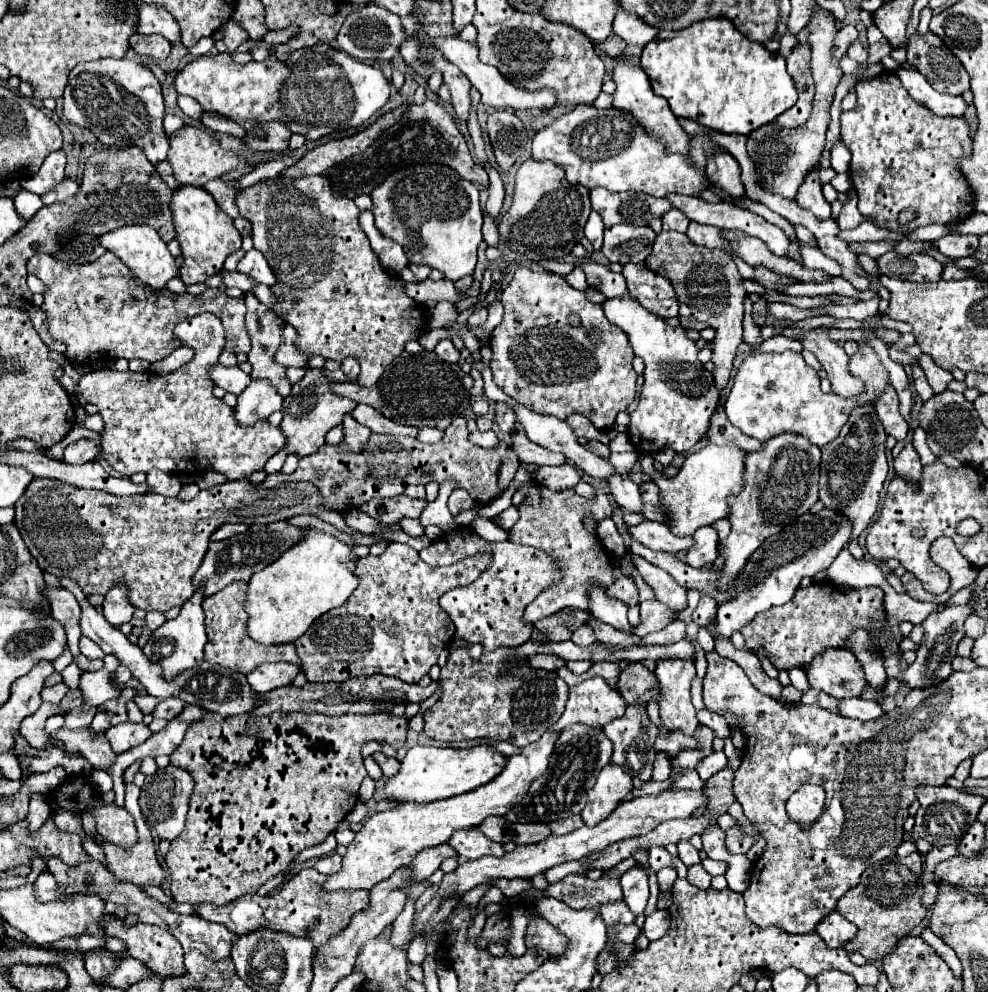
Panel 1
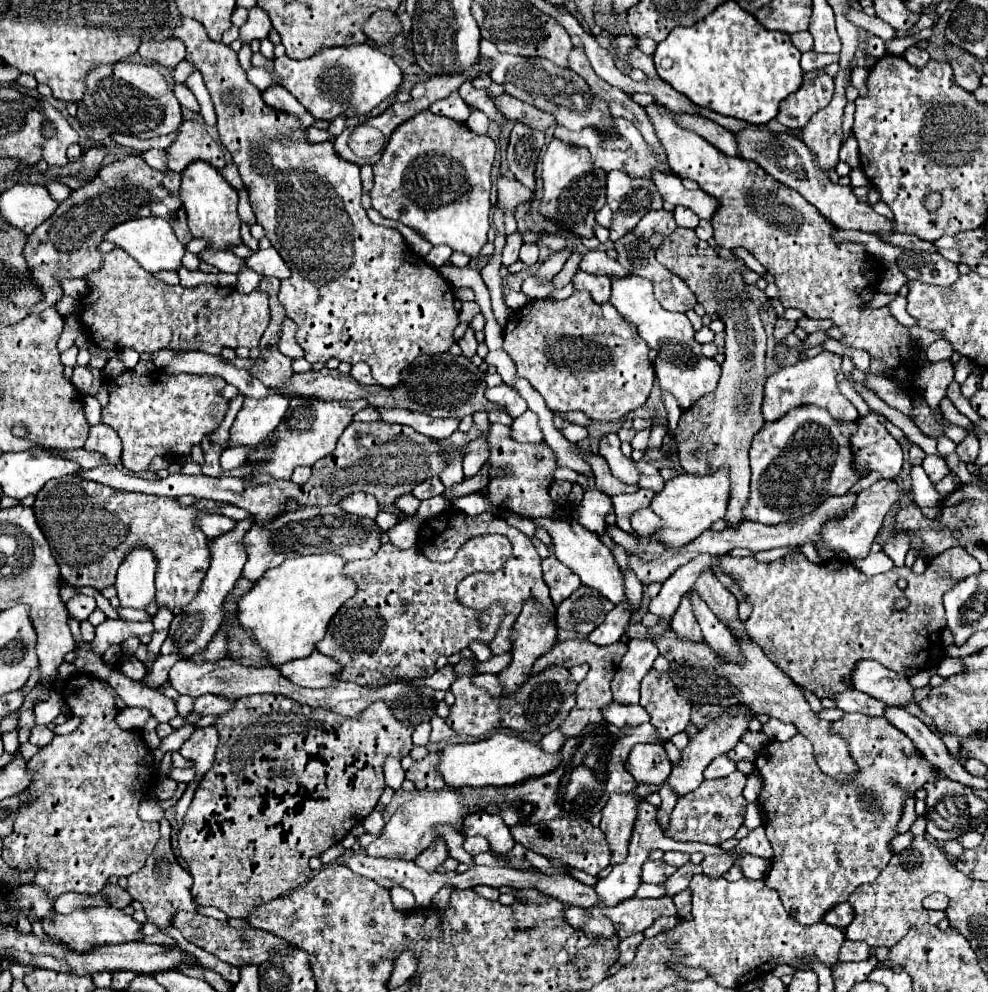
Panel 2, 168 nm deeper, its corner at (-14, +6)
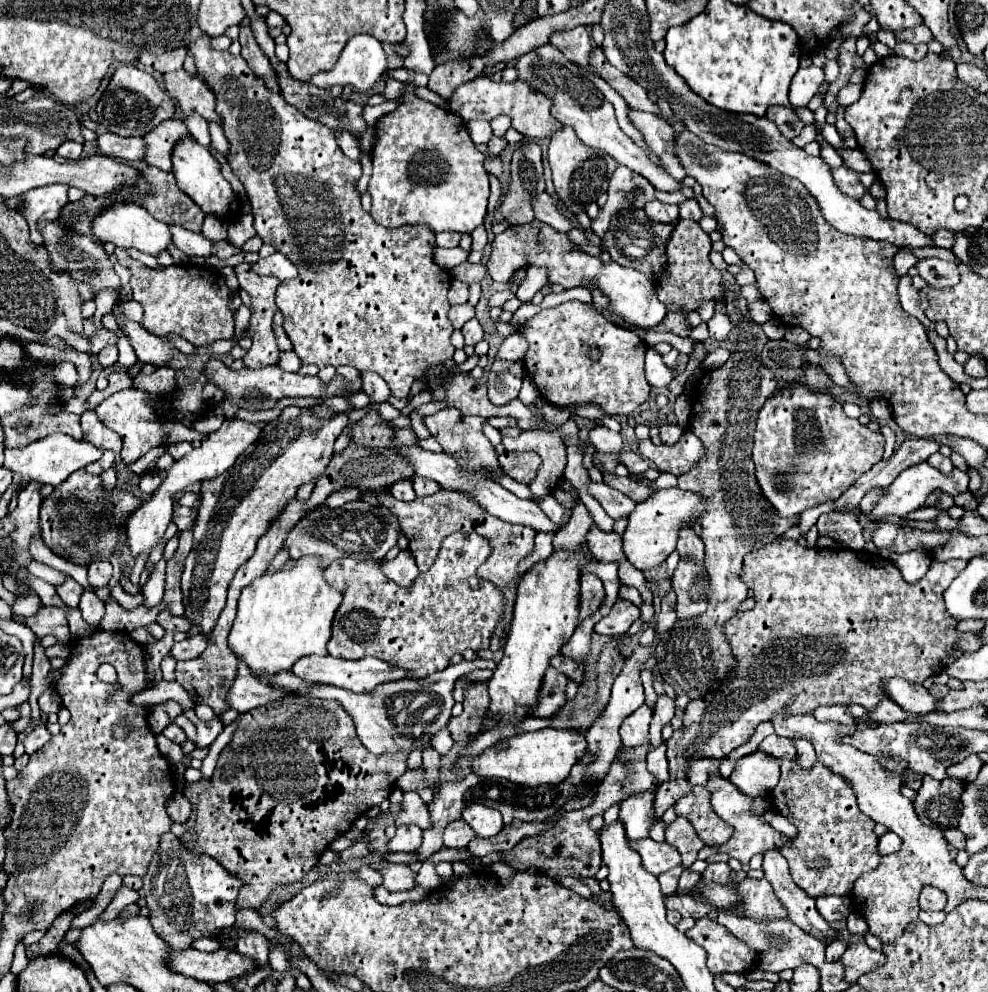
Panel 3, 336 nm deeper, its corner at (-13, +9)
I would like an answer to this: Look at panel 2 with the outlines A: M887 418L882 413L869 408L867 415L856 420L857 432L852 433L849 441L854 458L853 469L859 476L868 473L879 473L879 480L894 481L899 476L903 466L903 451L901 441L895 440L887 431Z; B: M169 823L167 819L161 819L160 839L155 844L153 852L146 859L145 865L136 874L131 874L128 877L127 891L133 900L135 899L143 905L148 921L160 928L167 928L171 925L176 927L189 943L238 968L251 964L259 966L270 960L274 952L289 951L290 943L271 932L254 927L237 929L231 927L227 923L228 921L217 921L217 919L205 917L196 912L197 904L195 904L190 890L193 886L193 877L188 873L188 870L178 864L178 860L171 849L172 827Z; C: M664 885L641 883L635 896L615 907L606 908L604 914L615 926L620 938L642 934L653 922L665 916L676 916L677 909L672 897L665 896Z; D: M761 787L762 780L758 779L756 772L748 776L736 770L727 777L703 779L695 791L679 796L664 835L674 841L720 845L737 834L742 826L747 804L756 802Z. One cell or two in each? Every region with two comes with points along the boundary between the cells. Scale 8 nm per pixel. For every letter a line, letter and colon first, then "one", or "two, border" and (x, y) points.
A: one
B: two, border (195, 911), (179, 909), (170, 919), (171, 924)
C: two, border (633, 896), (636, 898), (658, 898), (664, 896)
D: two, border (748, 776), (741, 791), (742, 796), (748, 802)

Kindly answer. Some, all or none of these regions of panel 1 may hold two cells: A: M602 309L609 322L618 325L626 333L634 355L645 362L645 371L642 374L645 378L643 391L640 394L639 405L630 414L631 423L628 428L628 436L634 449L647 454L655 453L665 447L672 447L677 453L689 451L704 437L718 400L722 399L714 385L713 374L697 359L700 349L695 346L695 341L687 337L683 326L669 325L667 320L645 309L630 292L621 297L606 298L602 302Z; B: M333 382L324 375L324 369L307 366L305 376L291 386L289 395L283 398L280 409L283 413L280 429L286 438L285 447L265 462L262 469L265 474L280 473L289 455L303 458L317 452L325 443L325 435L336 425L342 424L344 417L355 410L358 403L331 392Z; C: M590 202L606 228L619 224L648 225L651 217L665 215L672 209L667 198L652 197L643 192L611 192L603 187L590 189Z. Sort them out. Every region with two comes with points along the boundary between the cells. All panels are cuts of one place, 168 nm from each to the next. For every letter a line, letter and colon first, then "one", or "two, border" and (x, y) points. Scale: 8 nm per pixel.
A: one
B: one
C: one

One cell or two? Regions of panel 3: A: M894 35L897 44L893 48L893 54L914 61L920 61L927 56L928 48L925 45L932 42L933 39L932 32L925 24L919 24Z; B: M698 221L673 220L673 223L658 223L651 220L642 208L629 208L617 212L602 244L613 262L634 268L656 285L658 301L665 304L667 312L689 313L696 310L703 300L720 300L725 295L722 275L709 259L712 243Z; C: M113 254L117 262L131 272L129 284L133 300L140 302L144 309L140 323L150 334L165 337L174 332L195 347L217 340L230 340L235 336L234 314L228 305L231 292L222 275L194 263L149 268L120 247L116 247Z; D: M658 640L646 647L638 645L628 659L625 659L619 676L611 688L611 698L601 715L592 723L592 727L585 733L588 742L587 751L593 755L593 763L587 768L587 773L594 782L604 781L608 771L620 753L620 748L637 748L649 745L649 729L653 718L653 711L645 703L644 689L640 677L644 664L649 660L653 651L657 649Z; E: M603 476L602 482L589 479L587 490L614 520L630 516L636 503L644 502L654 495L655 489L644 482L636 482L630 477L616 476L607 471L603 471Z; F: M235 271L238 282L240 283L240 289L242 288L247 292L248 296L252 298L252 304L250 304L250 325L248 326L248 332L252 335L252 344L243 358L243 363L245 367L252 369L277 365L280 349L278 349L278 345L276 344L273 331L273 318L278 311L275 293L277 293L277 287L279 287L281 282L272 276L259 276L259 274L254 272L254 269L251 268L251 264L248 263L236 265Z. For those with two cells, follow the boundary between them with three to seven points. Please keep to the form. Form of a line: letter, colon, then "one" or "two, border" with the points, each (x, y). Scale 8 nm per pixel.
A: two, border (897, 41), (908, 41), (924, 46)
B: two, border (678, 220), (668, 236), (664, 247), (665, 265), (654, 282)
C: one
D: two, border (644, 703), (632, 711), (618, 728), (618, 735), (623, 746)
E: two, border (602, 481), (605, 481), (637, 502)
F: one

